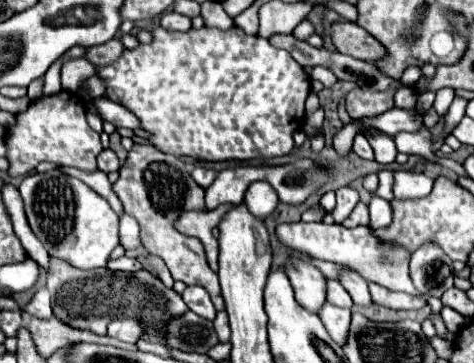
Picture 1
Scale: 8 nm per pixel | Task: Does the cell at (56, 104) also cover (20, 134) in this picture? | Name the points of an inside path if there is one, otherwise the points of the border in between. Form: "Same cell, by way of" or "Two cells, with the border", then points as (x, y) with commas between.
Same cell, by way of (31, 122)

